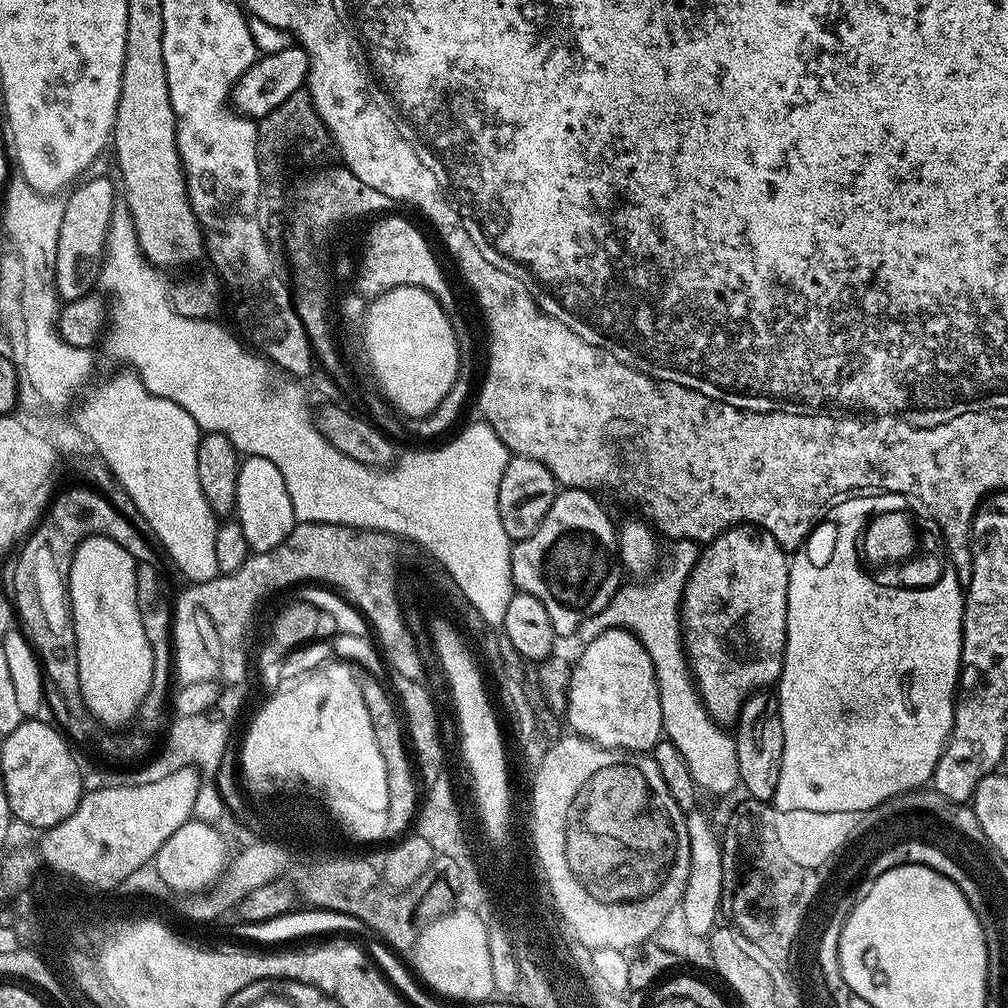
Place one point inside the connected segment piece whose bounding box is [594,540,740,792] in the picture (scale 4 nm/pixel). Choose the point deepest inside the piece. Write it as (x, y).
(650, 609)

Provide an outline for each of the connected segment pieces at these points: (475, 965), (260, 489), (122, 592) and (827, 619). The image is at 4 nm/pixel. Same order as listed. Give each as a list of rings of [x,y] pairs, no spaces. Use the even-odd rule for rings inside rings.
[[[459,907],[430,921],[419,929],[416,947],[410,953],[410,959],[416,963],[415,975],[437,997],[487,1001],[496,992],[494,974],[490,974],[488,929],[485,917]]]
[[[244,456],[241,459],[234,516],[239,520],[242,534],[246,534],[246,542],[252,552],[274,550],[274,546],[281,544],[296,527],[298,521],[286,490],[286,478],[282,478],[278,466],[274,466],[270,458]]]
[[[88,536],[74,550],[68,575],[68,597],[78,650],[78,690],[92,719],[99,720],[101,725],[112,730],[120,730],[135,716],[137,719],[154,674],[154,654],[142,626],[142,614],[138,610],[137,563],[130,550],[122,550],[118,542],[105,536]]]
[[[793,555],[793,556],[792,556],[792,557],[791,557],[791,560],[790,560],[790,563],[789,563],[789,566],[788,566],[788,621],[787,621],[787,622],[786,622],[786,646],[785,646],[785,647],[784,647],[784,665],[783,665],[783,666],[782,666],[782,670],[781,670],[781,671],[780,671],[780,678],[779,678],[779,681],[778,681],[778,695],[779,695],[779,697],[780,697],[780,713],[781,713],[781,714],[782,714],[782,738],[783,738],[783,739],[784,739],[784,745],[783,745],[783,746],[782,746],[782,766],[781,766],[781,767],[780,767],[780,773],[779,773],[779,774],[778,774],[778,790],[777,790],[777,791],[776,791],[776,798],[775,798],[775,801],[774,801],[774,803],[775,803],[775,805],[776,805],[776,809],[778,809],[778,810],[779,810],[779,811],[790,811],[790,810],[810,810],[810,811],[822,811],[822,812],[828,812],[828,811],[862,811],[862,812],[864,812],[864,811],[868,811],[868,810],[870,810],[870,809],[871,809],[871,808],[872,808],[872,807],[876,807],[876,806],[878,806],[878,805],[879,805],[879,804],[880,804],[880,803],[884,803],[884,802],[886,802],[886,801],[887,801],[887,800],[890,800],[890,799],[893,799],[893,798],[894,798],[894,797],[896,797],[896,796],[900,796],[900,795],[902,795],[902,794],[903,794],[903,793],[904,793],[904,792],[912,792],[912,791],[914,791],[914,790],[916,790],[916,789],[923,789],[923,788],[924,788],[924,787],[925,787],[925,785],[927,785],[927,784],[928,784],[928,783],[929,783],[929,781],[931,781],[931,779],[932,779],[932,775],[933,775],[933,774],[934,774],[934,766],[938,766],[938,758],[939,758],[939,757],[940,757],[940,755],[941,755],[941,754],[942,754],[942,750],[943,750],[943,749],[944,749],[944,747],[945,747],[945,746],[946,746],[946,742],[947,742],[947,741],[948,741],[948,735],[949,735],[949,734],[950,734],[950,733],[951,733],[951,732],[952,732],[952,723],[953,723],[953,722],[954,722],[954,710],[955,710],[955,709],[956,709],[956,697],[957,697],[957,695],[958,695],[958,685],[959,685],[959,683],[960,683],[960,655],[961,655],[961,654],[962,654],[962,622],[963,622],[963,621],[964,621],[964,594],[965,594],[965,589],[964,589],[964,588],[963,588],[963,587],[962,587],[962,586],[961,586],[961,584],[960,584],[960,583],[959,583],[959,582],[958,582],[958,578],[957,578],[957,577],[956,577],[956,568],[955,568],[955,566],[954,566],[954,565],[953,565],[953,564],[952,564],[952,562],[951,562],[951,560],[942,560],[942,562],[900,562],[900,564],[898,564],[898,572],[936,572],[936,576],[886,576],[886,586],[882,586],[882,588],[880,588],[880,586],[876,586],[876,580],[874,580],[874,574],[876,574],[876,564],[874,564],[874,560],[872,560],[872,568],[868,568],[868,560],[866,560],[866,566],[864,566],[864,580],[862,580],[862,578],[856,578],[856,576],[860,576],[860,574],[858,574],[858,572],[856,572],[856,568],[854,568],[854,564],[848,564],[848,562],[846,562],[846,560],[842,560],[842,562],[844,562],[844,564],[838,564],[838,560],[836,560],[836,568],[838,568],[838,570],[836,570],[836,572],[838,572],[838,576],[832,576],[832,572],[828,572],[828,566],[814,566],[814,564],[810,564],[810,562],[806,562],[806,558],[798,558],[798,557],[796,557],[796,556],[795,556],[795,555]]]

